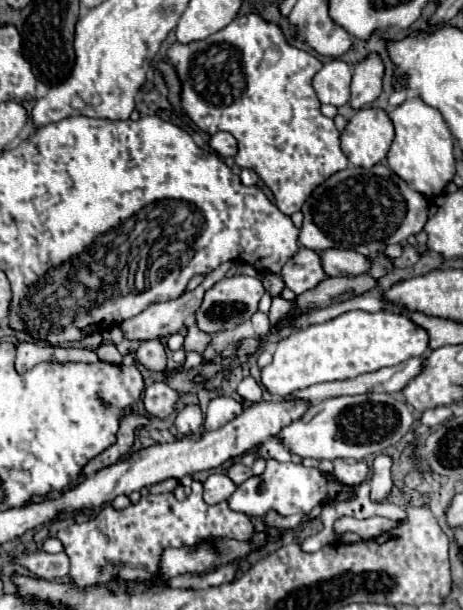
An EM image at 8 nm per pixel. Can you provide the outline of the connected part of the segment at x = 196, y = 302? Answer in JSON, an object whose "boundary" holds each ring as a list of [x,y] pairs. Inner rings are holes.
{"boundary":[[[234,261],[221,264],[219,268],[217,268],[215,272],[211,272],[195,290],[185,292],[183,296],[179,296],[179,298],[175,298],[175,300],[169,300],[169,302],[151,304],[147,310],[143,310],[141,314],[137,314],[135,318],[129,318],[127,322],[123,322],[121,326],[123,326],[125,338],[127,338],[127,340],[137,340],[137,342],[141,342],[143,338],[167,338],[167,336],[179,332],[179,330],[185,326],[185,320],[187,320],[189,316],[193,316],[195,310],[201,306],[203,294],[205,294],[209,288],[213,288],[213,286],[225,276],[225,272],[227,272],[233,264]]]}

